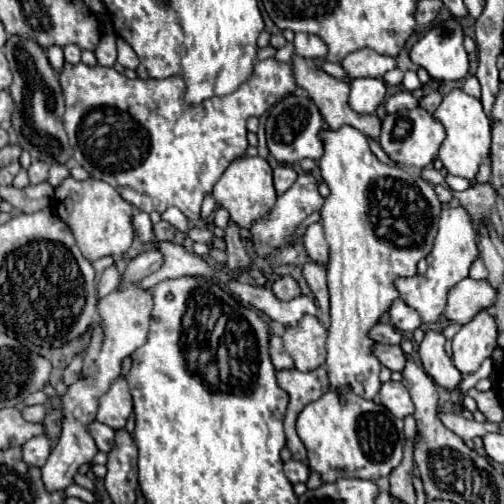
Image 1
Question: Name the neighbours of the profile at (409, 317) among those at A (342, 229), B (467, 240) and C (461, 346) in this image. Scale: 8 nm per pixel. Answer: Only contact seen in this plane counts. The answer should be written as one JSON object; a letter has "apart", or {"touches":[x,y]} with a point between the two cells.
{"A":{"touches":[390,305]},"B":{"touches":[411,307]},"C":"apart"}

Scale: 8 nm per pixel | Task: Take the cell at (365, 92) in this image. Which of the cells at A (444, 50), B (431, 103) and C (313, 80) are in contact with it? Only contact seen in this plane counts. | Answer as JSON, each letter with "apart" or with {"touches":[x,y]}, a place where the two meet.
{"A":"apart","B":"apart","C":{"touches":[350,104]}}

